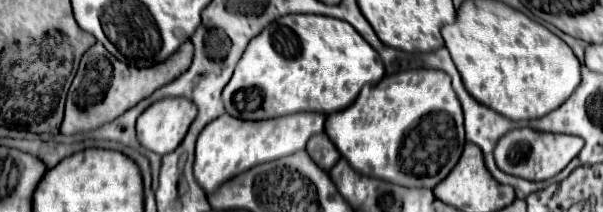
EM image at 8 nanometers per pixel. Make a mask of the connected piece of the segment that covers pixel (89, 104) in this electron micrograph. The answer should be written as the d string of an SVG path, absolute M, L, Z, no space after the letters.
M186 41L164 63L138 69L138 67L128 67L126 63L120 63L118 59L112 59L112 55L108 55L108 51L104 51L102 43L92 45L84 53L78 73L70 85L68 99L66 99L66 115L64 115L64 123L62 123L60 131L64 135L92 131L92 129L98 129L100 125L112 121L114 117L120 117L124 111L134 107L138 101L150 97L156 89L160 89L162 85L180 77L190 67L192 55L194 55L194 47L190 41Z

